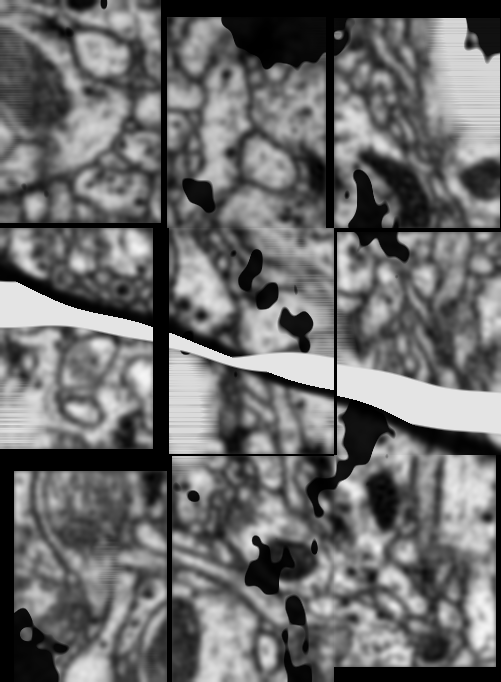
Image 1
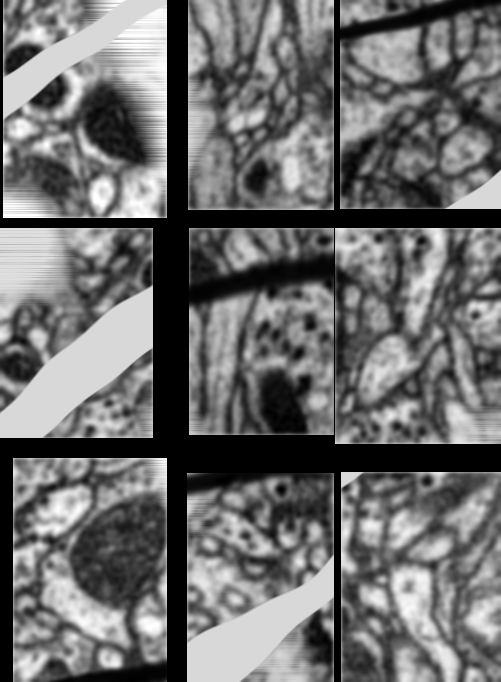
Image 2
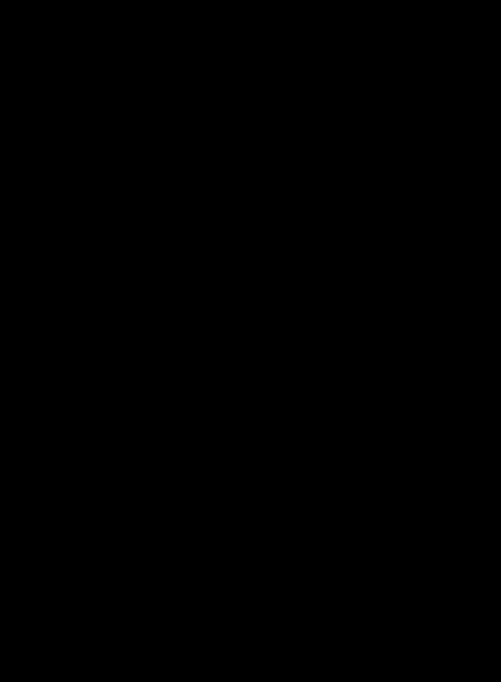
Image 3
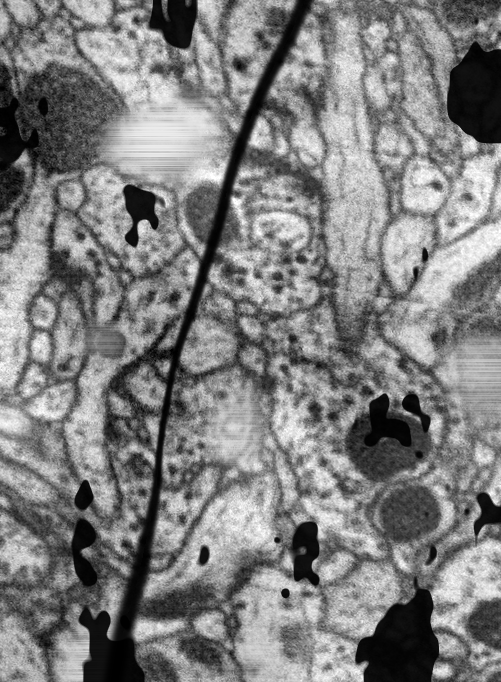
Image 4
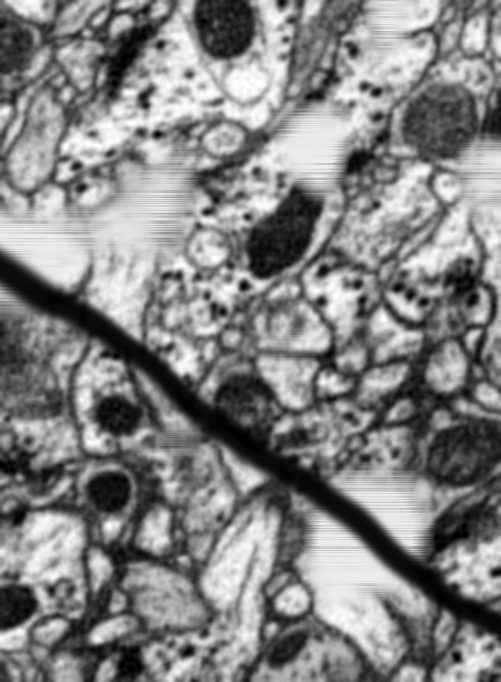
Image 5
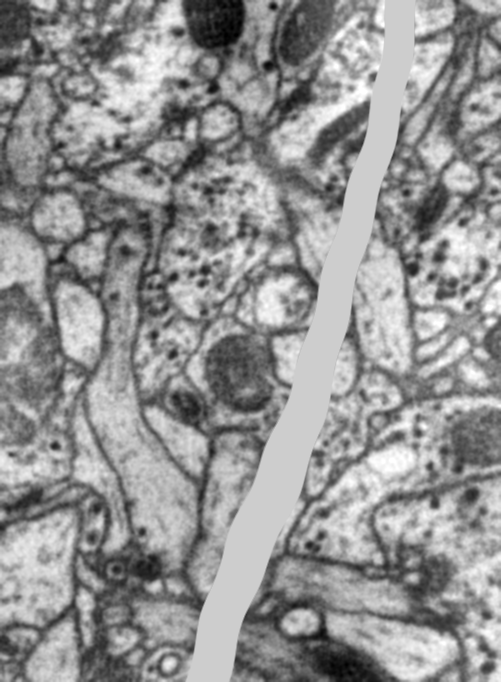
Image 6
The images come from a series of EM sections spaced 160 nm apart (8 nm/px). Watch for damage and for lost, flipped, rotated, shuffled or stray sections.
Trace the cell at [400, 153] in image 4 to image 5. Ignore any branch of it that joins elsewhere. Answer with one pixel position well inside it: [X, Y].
[86, 191]

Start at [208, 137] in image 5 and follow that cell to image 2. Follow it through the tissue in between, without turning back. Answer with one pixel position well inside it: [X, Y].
[388, 364]

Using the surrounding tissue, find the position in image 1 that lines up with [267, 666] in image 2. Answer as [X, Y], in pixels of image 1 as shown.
[87, 414]

